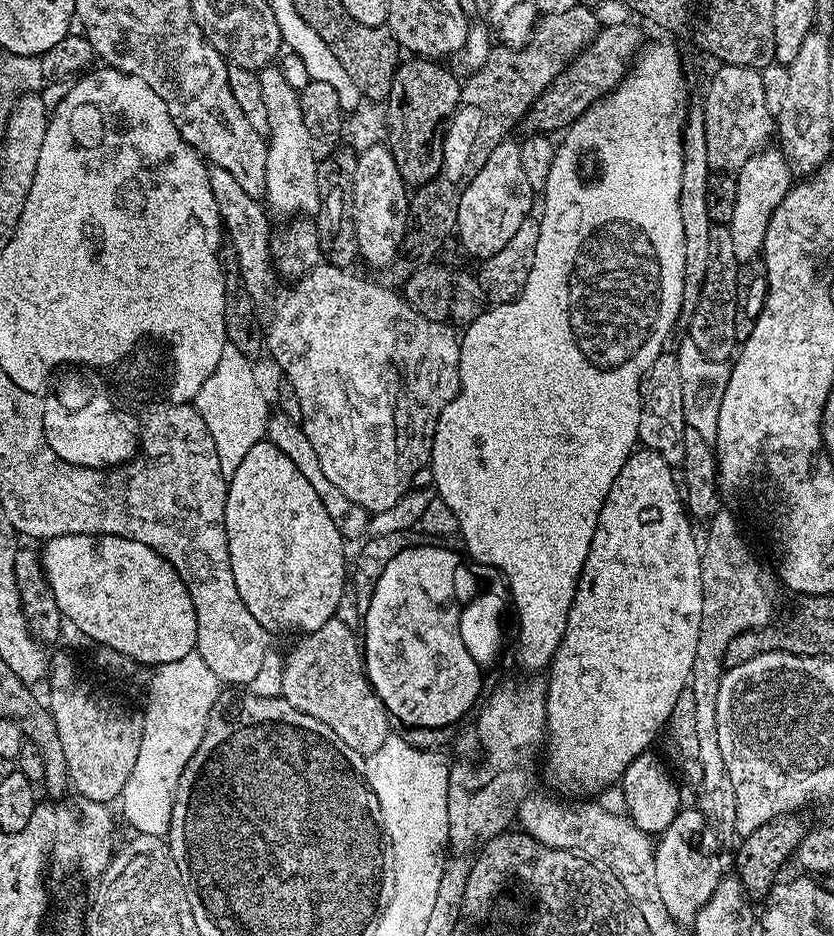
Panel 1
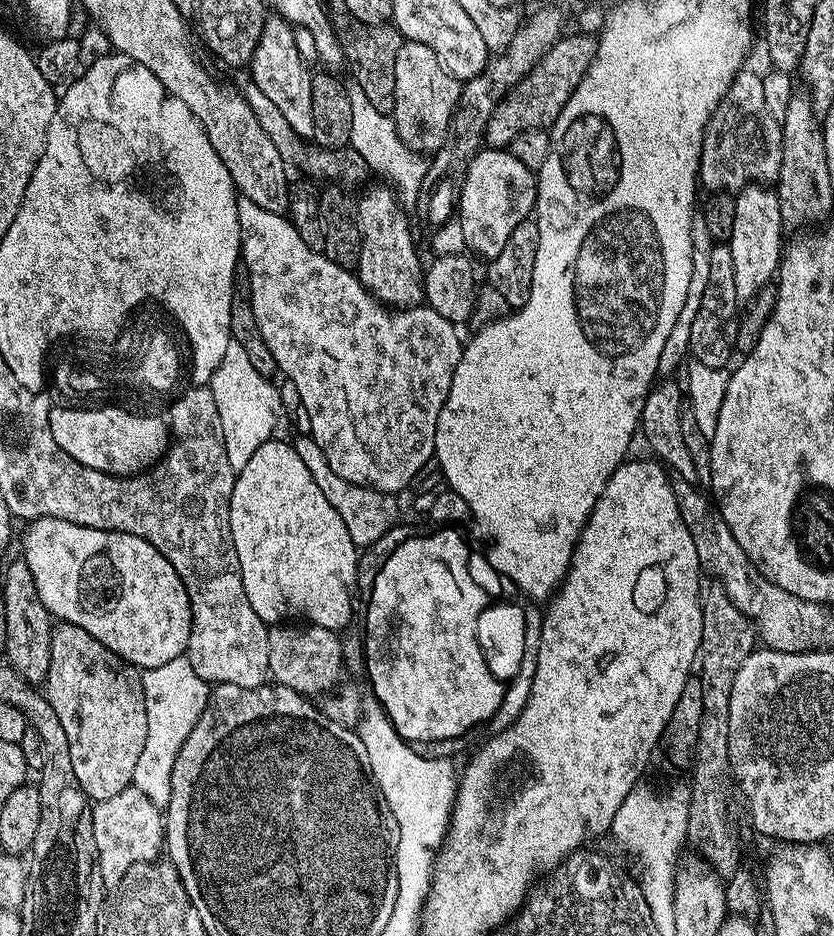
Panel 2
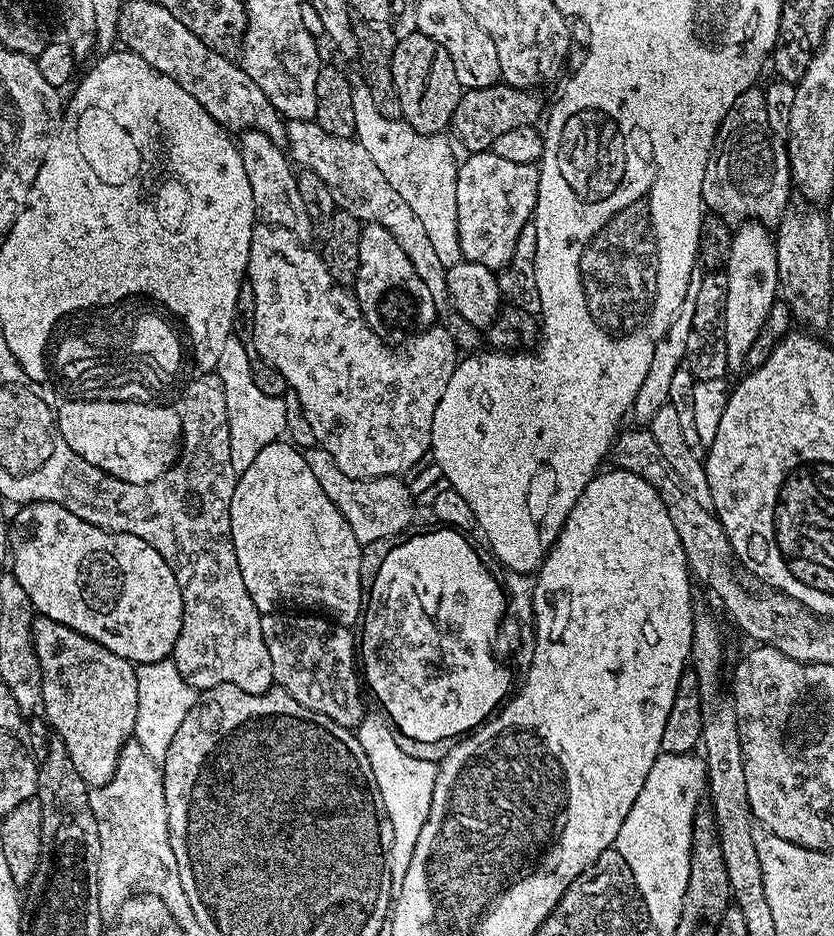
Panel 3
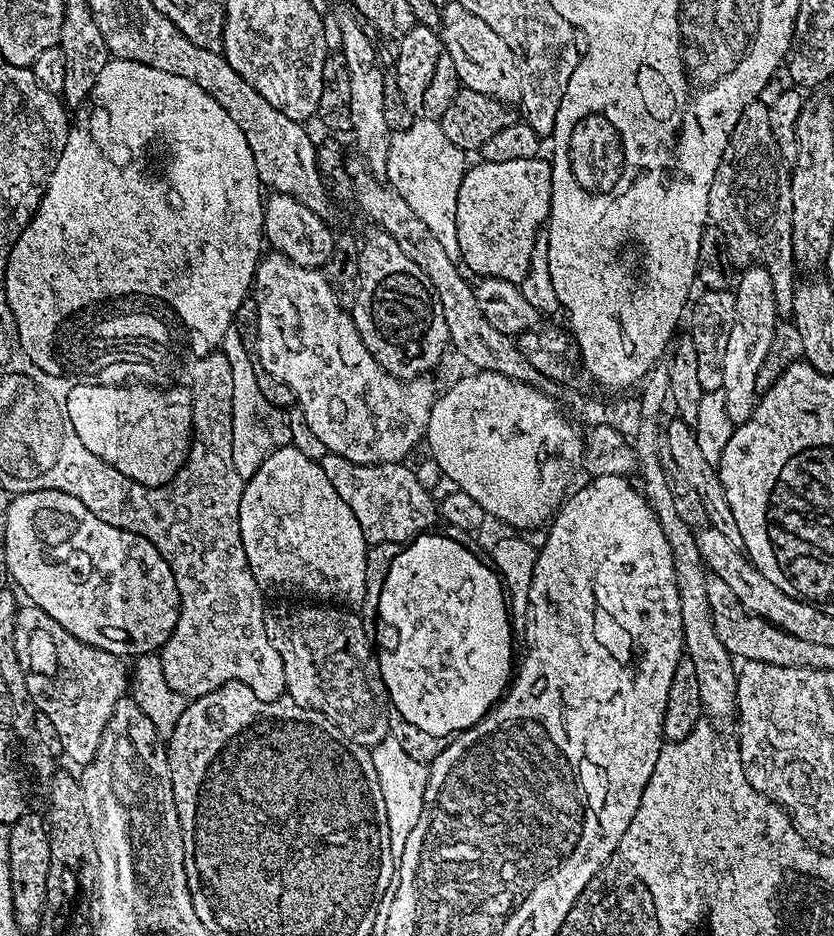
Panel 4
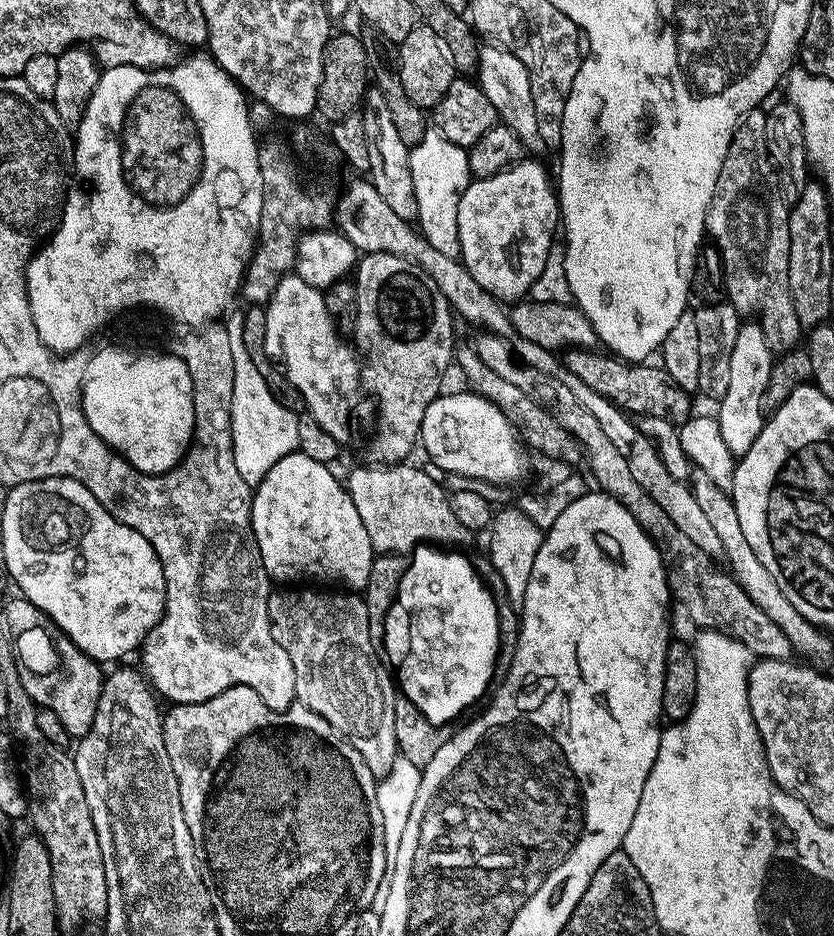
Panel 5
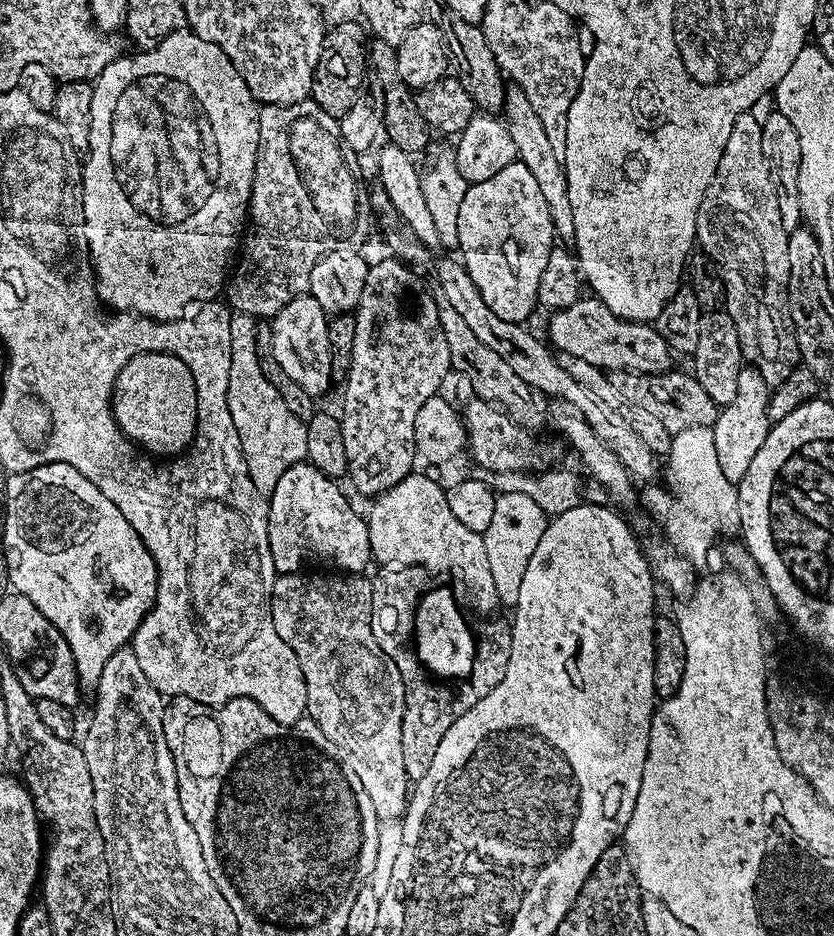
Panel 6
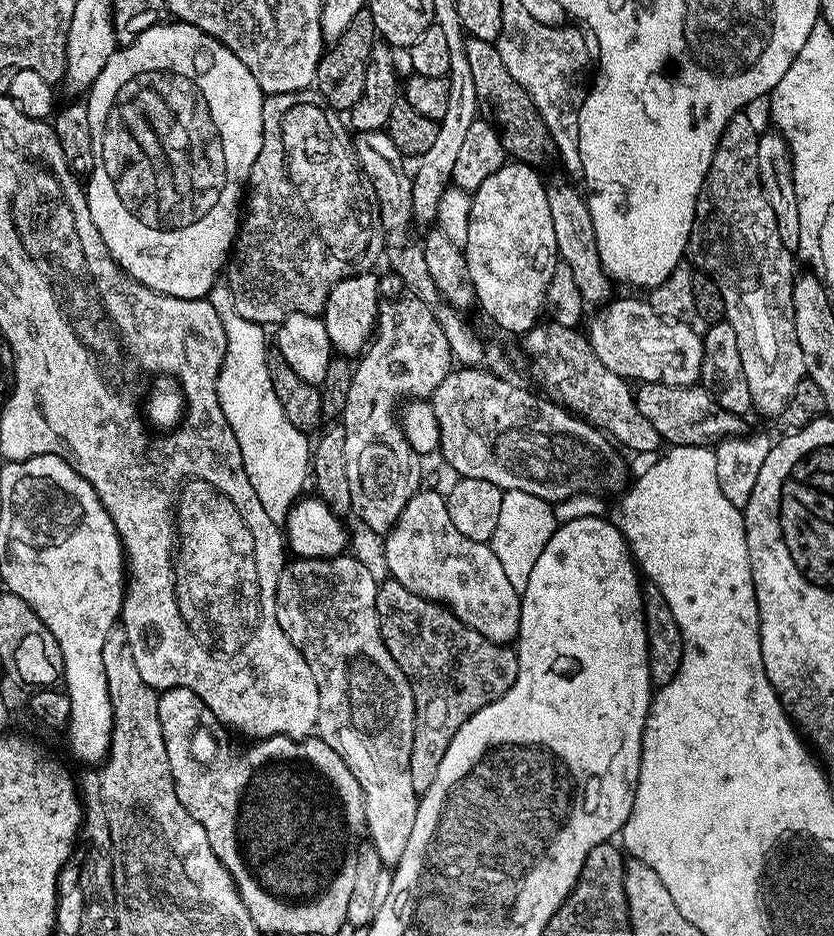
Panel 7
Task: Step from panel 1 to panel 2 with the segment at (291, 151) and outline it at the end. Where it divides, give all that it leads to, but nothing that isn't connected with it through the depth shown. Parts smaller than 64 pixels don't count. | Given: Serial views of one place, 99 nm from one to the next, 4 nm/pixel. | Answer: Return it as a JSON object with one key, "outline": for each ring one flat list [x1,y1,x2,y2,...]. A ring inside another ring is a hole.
{"outline":[[269,15,264,21,260,44,250,61,250,78,256,83,258,90,262,90,262,94,266,94,266,98,270,98,270,102,274,102,274,106,278,106,282,114,286,114,286,122,294,126,298,135,311,138,314,134,314,114,310,106,312,72,299,56,295,36,293,25,281,15]]}

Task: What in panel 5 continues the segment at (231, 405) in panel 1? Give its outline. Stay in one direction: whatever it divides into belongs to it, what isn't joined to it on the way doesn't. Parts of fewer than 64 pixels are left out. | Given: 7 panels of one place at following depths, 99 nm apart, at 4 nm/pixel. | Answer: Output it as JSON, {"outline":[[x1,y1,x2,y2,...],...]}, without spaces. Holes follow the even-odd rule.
{"outline":[[229,311,226,327,230,334,230,354,234,354,234,394,232,395,232,445,234,446,234,466,242,474,242,482,253,486,260,484,262,478,286,454,297,451,298,440,297,413,291,412,266,386,266,378,258,374,258,366,250,359,250,353,242,343,243,311]]}

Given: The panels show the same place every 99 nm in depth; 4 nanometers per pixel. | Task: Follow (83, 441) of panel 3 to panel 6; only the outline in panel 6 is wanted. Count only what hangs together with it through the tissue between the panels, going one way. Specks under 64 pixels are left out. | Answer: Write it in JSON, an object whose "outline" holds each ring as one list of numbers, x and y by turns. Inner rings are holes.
{"outline":[[143,352,133,356,116,375,112,416,128,439,153,457,181,455,196,438,198,398,190,366,169,352]]}

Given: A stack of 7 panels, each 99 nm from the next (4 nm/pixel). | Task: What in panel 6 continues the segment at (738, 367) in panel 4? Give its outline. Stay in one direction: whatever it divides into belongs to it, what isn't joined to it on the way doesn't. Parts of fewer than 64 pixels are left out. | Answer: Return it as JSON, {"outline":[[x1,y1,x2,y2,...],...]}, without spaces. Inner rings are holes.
{"outline":[[751,366,741,367,738,374,738,394,734,394,734,402,723,405,719,409,716,424,711,427,714,434,714,450,718,450,718,466,722,466,722,474,734,482,739,482,750,470,750,462,754,462,754,454,762,450,762,442,766,442,766,434,770,427,768,419,768,398,770,386]]}

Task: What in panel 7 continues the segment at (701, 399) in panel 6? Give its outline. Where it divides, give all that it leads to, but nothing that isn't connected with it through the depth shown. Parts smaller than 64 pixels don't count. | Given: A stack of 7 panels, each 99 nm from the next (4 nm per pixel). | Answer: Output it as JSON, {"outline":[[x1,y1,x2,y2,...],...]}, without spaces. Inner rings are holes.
{"outline":[[641,383,634,394,638,410,642,411,661,439,670,446,711,447,721,440,734,435,741,435,743,421,741,417,723,410,715,399,702,386,672,387,664,383]]}

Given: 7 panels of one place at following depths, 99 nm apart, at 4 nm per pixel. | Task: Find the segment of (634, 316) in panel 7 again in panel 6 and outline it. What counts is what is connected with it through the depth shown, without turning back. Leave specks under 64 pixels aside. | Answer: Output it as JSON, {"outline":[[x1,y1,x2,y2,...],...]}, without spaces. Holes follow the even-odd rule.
{"outline":[[582,298,574,302,574,306,551,313,547,318,547,339,551,347,557,353,582,358,582,362,590,362,590,366,595,368,603,368,609,373,617,374,666,373,673,367,674,353,651,323,618,318,595,298]]}

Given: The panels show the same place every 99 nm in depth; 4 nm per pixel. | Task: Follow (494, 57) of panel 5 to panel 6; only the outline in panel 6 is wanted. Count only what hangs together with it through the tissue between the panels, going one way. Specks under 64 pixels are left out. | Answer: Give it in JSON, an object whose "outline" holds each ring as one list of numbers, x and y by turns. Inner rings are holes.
{"outline":[[512,86,505,91,502,119,504,125,510,130,510,138,514,138,517,161,524,164,526,170,530,170,530,174,534,174,538,187,542,189,542,198,546,198,550,206,550,218,555,235,559,239,561,236,562,239,568,240,564,242,575,241,574,209,570,206,562,153,554,150,554,142,550,142,545,128,542,127,542,118,538,118,534,106,530,106,530,98,526,98,526,94,520,88]]}

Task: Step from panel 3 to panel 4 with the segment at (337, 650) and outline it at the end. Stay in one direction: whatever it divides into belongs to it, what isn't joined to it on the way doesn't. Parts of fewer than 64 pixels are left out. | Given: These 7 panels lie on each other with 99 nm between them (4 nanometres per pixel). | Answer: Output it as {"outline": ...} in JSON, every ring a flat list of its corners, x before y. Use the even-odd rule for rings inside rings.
{"outline":[[276,604,264,613,266,634,282,658,287,699,320,712,346,738,371,750,389,739,390,705,369,629,355,611,343,606,312,607]]}

